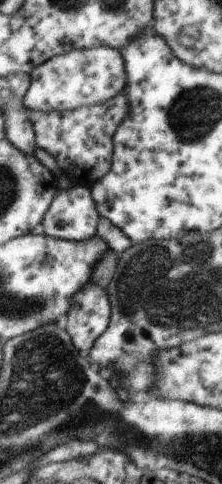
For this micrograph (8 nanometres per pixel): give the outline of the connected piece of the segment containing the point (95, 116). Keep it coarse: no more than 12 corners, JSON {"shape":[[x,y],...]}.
{"shape":[[128,103],[28,110],[35,147],[89,189],[110,170]]}

